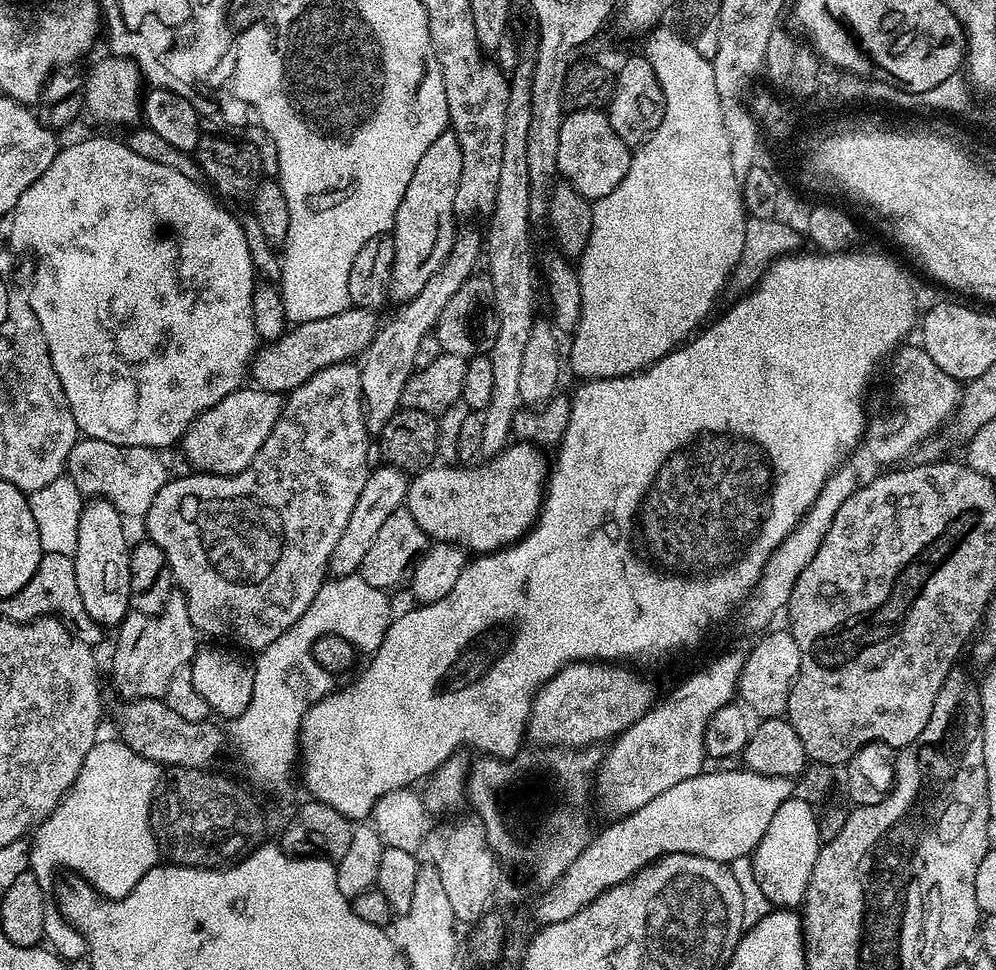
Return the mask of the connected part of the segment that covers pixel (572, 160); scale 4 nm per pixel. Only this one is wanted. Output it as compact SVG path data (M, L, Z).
M569 111L562 122L562 134L558 134L558 166L559 175L567 183L578 190L589 202L595 202L610 194L626 178L626 170L630 170L633 149L618 134L614 134L614 126L610 126L607 115L603 111L573 112Z

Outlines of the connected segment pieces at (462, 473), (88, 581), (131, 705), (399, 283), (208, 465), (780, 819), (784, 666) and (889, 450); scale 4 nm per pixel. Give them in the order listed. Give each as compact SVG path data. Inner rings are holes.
M512 442L487 462L475 466L428 466L408 481L408 499L406 506L414 514L414 522L422 526L429 541L445 544L459 544L472 554L487 554L506 548L521 540L534 527L540 510L544 506L546 481L550 475L550 460L543 456L535 443Z
M92 498L83 505L78 518L78 542L74 562L74 578L86 612L102 626L118 626L130 609L130 539L124 533L125 517L108 500Z
M160 698L154 700L128 700L120 712L120 732L123 743L138 754L156 764L177 768L208 768L211 760L219 754L226 744L226 736L219 732L208 720L190 722L190 718L181 718Z
M451 130L438 134L430 142L426 154L414 166L410 186L398 206L394 226L390 233L392 242L392 277L388 283L389 297L396 302L412 300L430 282L430 278L452 253L452 244L458 235L458 217L454 210L454 194L462 178L462 146Z
M241 386L222 402L210 406L210 410L196 419L184 432L182 449L184 456L193 464L193 469L218 476L233 476L254 462L254 454L262 450L262 442L270 438L274 422L278 422L282 396L279 392L267 392L255 386Z
M793 796L779 804L766 833L752 852L754 878L771 907L792 910L803 903L814 862L817 861L822 847L818 821L817 811L814 812L811 804L799 796Z
M768 630L752 649L747 649L744 665L740 671L739 699L749 713L757 712L757 717L784 716L788 710L790 690L800 672L798 642L787 630L772 632ZM742 699L744 700L742 700Z
M905 342L892 353L890 364L892 363L892 404L896 407L896 412L889 416L884 416L881 420L876 420L867 427L866 435L863 437L863 447L868 447L868 456L876 464L888 464L884 466L896 466L904 460L923 440L928 440L944 423L953 419L956 407L960 405L960 394L962 391L961 381L950 378L946 370L939 368L926 354L926 350L919 343Z

